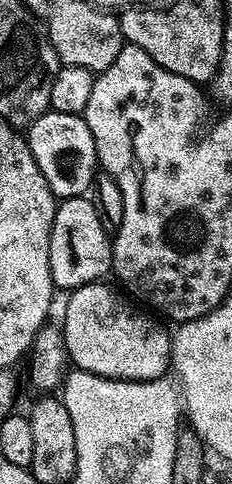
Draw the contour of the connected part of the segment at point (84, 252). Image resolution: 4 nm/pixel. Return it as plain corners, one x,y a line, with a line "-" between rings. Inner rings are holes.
90,196
64,197
55,206
53,231
49,239
49,267
51,268
51,282
56,290
74,291
83,285
89,285
100,280
103,272
111,269
112,238
105,227
101,227
101,219
95,210
95,202

